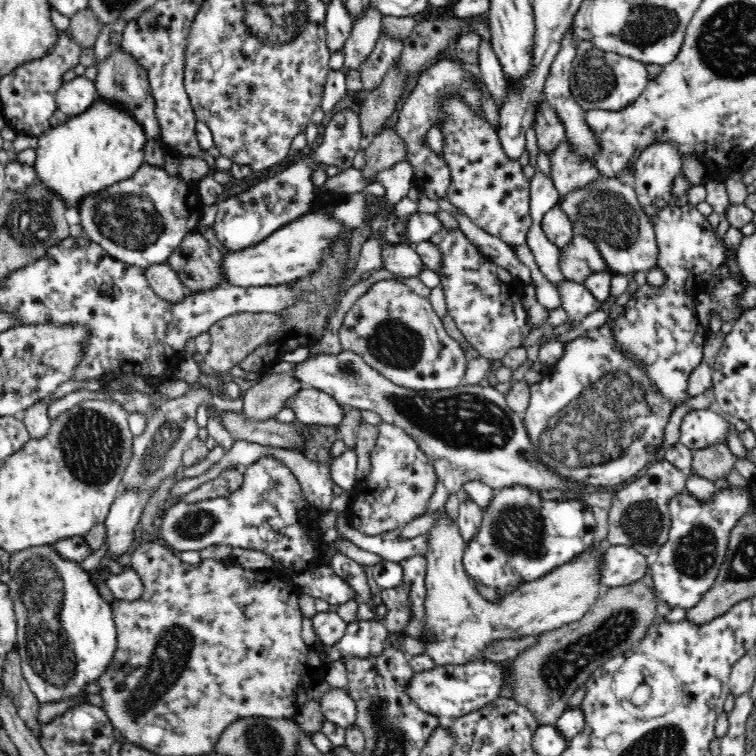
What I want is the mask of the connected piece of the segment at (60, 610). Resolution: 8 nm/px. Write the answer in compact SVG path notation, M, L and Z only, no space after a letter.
M51 544L29 546L21 551L12 551L8 556L7 572L12 579L8 583L8 596L13 601L13 611L16 621L16 650L21 658L21 669L23 670L24 679L27 681L32 693L38 697L40 704L52 703L60 701L64 698L73 698L82 696L86 690L88 683L95 683L108 668L108 664L114 659L114 651L116 651L116 627L114 624L114 615L111 606L96 588L94 582L90 578L88 571L82 568L79 561L72 561L64 558Z

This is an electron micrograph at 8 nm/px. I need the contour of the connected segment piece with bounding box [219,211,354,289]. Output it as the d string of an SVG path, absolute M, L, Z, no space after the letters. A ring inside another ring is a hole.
M311 211L306 217L276 230L255 246L241 250L229 250L222 255L219 271L225 280L225 285L238 288L282 285L312 272L328 250L329 242L332 242L336 236L347 236L350 240L353 231L346 230L345 226L322 215L321 212Z

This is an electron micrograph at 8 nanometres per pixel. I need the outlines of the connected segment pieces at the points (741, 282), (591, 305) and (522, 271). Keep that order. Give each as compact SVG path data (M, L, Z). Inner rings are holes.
M686 201L670 204L651 216L651 221L658 245L654 267L662 270L664 282L660 286L653 286L646 281L638 285L635 293L629 293L630 300L626 300L626 304L622 306L622 314L618 314L609 324L609 332L613 350L617 350L623 358L639 364L651 384L667 399L669 406L676 409L691 397L688 393L688 378L703 361L704 342L712 318L716 315L724 324L738 321L746 310L743 308L742 298L749 282L740 268L737 271L740 272L739 275L732 275L728 254L736 254L736 251L730 252L725 240L718 238L710 221L692 204Z
M564 279L553 283L553 287L558 291L560 305L568 314L571 329L576 328L590 314L600 311L604 304L583 283Z
M458 209L454 214L457 226L472 240L476 248L480 248L486 257L496 261L498 265L508 269L523 284L531 284L531 272L515 254L514 248L496 236L491 236L480 229L464 212Z

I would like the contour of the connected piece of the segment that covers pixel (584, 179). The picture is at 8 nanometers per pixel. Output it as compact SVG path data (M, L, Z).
M562 139L550 152L550 177L558 189L560 200L572 189L588 186L599 176L590 157L580 155L570 139Z

